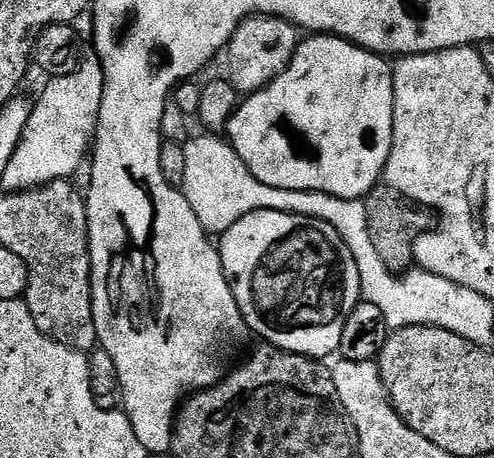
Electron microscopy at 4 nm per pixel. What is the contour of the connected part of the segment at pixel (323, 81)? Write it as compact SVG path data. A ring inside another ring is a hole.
M309 35L306 38L273 81L248 94L234 108L227 124L228 140L251 175L268 187L323 192L346 200L364 198L382 180L393 138L390 62L341 37Z

